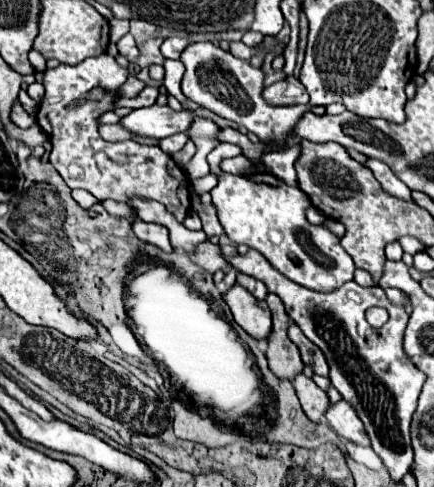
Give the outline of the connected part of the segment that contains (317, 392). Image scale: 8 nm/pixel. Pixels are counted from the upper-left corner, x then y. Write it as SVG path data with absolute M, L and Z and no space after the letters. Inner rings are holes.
M297 374L293 380L291 380L295 392L297 392L297 398L299 398L299 404L303 408L303 412L307 414L307 418L311 418L313 422L321 422L323 420L323 414L329 406L329 398L327 394L307 376L303 374Z

